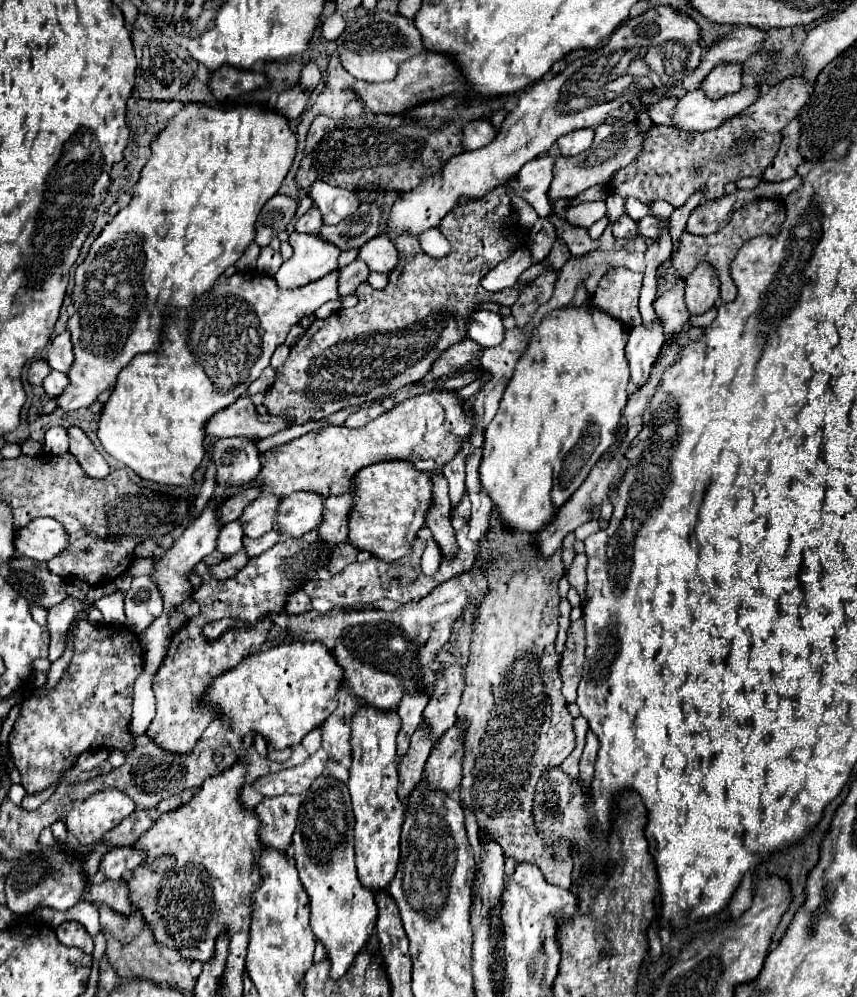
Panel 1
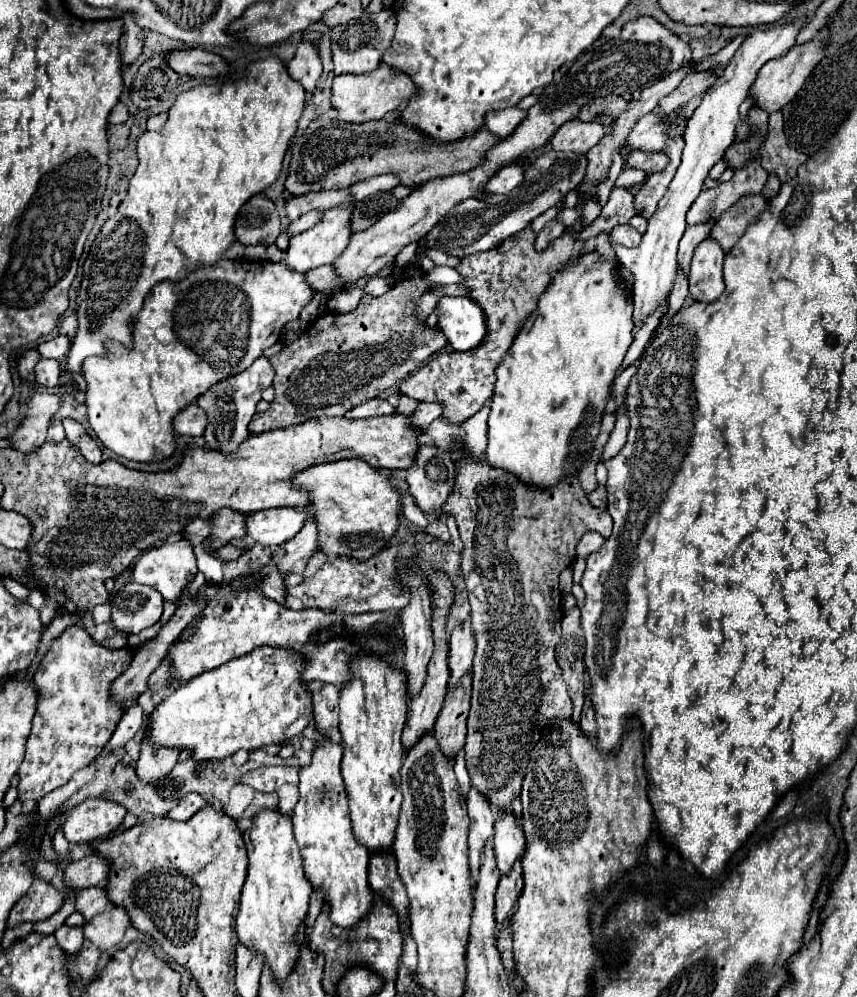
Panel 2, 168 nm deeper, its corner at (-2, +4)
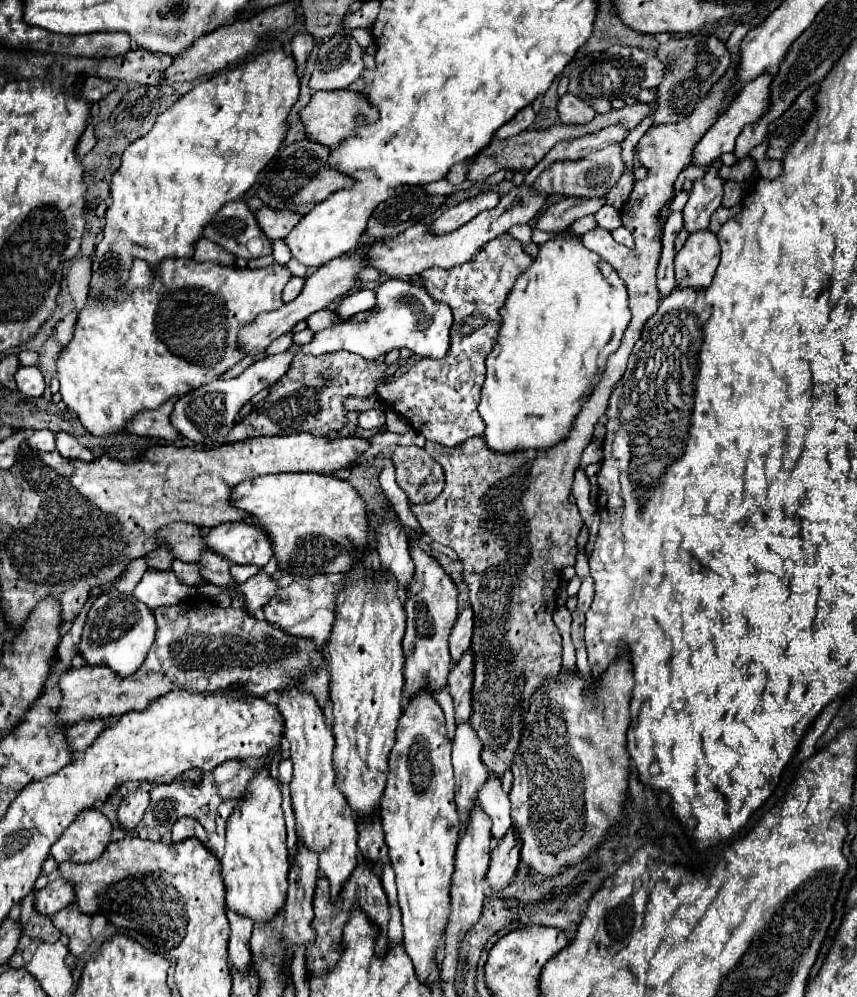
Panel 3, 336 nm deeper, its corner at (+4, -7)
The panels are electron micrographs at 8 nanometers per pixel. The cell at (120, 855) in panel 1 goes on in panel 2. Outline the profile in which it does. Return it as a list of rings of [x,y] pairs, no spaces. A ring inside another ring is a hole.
[[[92,853],[80,861],[70,863],[64,871],[64,879],[70,887],[76,887],[76,889],[106,887],[108,871],[110,871],[108,859],[102,859],[102,855]]]

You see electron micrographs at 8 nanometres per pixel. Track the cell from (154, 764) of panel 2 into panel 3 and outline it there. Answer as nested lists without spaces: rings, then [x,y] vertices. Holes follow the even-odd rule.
[[[138,788],[136,792],[130,792],[122,798],[122,804],[118,808],[118,822],[124,830],[132,830],[138,826],[138,822],[142,820],[144,816],[144,810],[148,808],[148,802],[150,802],[150,794],[142,788]]]

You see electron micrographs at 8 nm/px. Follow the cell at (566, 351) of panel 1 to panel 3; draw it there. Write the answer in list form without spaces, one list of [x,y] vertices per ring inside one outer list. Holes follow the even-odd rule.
[[[564,230],[564,232],[558,232],[556,238],[538,246],[538,254],[534,256],[528,270],[524,270],[516,278],[516,282],[514,282],[508,298],[506,298],[506,304],[500,308],[500,316],[502,316],[502,324],[500,324],[500,330],[498,330],[498,340],[496,340],[490,356],[486,358],[486,382],[482,386],[482,398],[480,398],[480,404],[478,404],[478,412],[480,412],[482,420],[486,422],[488,448],[492,448],[496,452],[514,452],[514,450],[526,450],[526,448],[548,450],[550,446],[554,446],[554,444],[558,444],[560,440],[566,438],[566,434],[572,428],[572,422],[574,422],[576,414],[580,412],[582,404],[588,400],[586,392],[592,392],[594,386],[600,382],[608,356],[614,350],[618,350],[618,346],[620,346],[624,330],[630,322],[626,284],[622,282],[622,278],[616,274],[616,270],[600,254],[588,250],[576,234],[572,234],[570,230]]]

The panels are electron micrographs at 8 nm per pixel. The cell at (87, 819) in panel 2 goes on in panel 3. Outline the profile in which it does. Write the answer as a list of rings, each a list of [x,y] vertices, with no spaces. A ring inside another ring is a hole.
[[[98,808],[82,810],[82,814],[78,814],[78,818],[52,844],[50,856],[56,862],[96,860],[106,850],[110,842],[110,832],[112,824]]]

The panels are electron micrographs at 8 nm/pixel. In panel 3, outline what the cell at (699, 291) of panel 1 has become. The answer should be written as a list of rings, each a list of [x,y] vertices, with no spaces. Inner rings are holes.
[[[698,230],[688,236],[676,254],[676,286],[706,288],[720,262],[720,244],[710,230]]]

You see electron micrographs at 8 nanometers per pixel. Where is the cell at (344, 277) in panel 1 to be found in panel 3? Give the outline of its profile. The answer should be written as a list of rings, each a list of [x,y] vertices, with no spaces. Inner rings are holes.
[[[294,276],[294,278],[286,284],[286,288],[282,290],[282,302],[290,302],[292,298],[296,298],[296,296],[300,294],[302,286],[304,286],[304,278],[296,278],[296,276]]]

